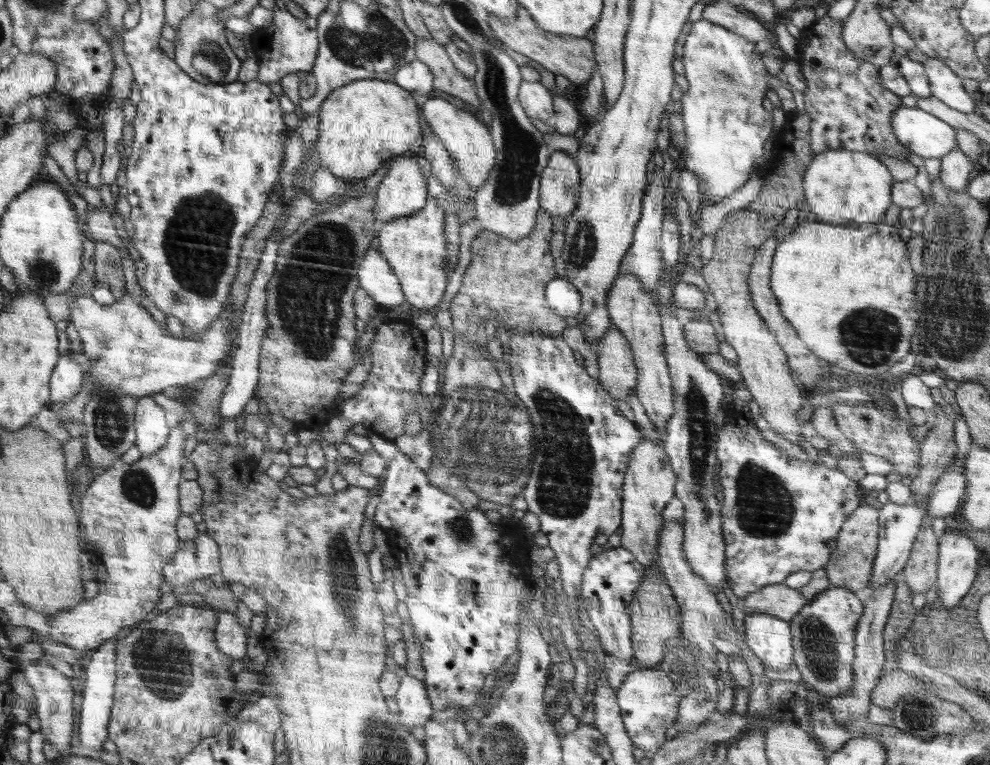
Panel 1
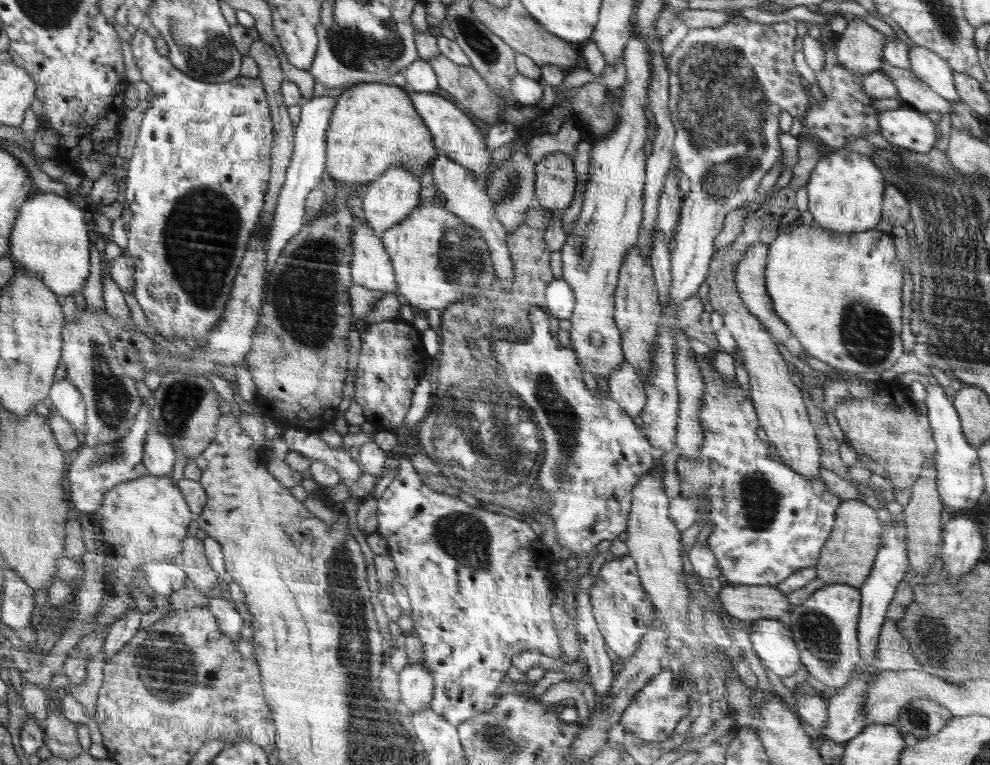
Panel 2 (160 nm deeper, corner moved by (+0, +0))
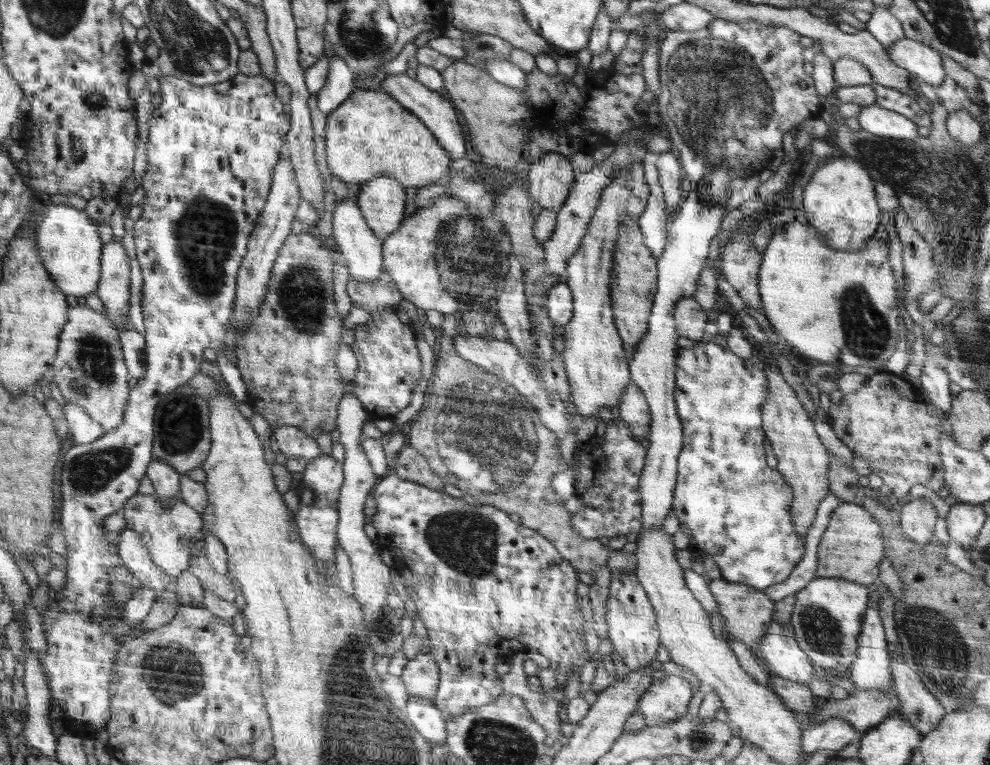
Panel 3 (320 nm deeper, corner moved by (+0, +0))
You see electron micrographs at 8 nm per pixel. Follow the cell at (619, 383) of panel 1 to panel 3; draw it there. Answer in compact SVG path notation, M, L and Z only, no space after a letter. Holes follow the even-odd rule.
M631 384L621 396L621 401L616 408L619 418L629 425L630 431L638 440L647 438L651 423L651 414L646 397L635 384Z

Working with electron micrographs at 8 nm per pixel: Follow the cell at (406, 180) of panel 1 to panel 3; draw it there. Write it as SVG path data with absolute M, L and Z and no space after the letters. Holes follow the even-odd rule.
M388 176L369 180L361 185L357 204L370 229L385 240L385 237L393 235L404 218L404 184Z

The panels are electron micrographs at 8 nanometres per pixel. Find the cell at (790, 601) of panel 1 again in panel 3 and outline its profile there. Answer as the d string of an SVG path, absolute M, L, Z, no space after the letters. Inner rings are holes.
M714 579L709 585L710 593L718 604L718 613L725 620L725 635L751 648L753 653L759 653L760 639L766 635L768 626L772 623L772 615L776 612L776 602L770 601L766 593L759 589L741 584L727 582L724 579Z

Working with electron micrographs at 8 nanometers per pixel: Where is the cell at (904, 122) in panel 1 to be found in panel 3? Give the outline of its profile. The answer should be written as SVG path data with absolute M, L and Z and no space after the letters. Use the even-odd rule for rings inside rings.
M875 103L862 108L858 114L858 124L862 130L876 136L908 141L914 144L920 138L918 126L910 119L881 108Z

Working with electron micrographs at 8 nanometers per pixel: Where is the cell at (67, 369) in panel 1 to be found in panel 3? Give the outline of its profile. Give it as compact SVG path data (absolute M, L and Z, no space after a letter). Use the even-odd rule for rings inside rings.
M67 402L62 408L69 426L70 444L88 444L104 436L103 426L92 420L81 406Z

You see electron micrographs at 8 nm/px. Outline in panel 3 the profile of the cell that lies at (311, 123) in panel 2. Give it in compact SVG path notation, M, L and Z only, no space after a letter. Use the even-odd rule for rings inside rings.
M332 55L327 61L328 78L325 86L317 94L318 110L326 116L336 110L356 90L354 86L356 75L347 62L338 55Z

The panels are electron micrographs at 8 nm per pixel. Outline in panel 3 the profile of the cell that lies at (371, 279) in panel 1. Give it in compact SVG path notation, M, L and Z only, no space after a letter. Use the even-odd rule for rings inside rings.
M344 199L337 202L332 212L333 239L337 241L339 251L342 252L344 268L348 269L350 278L372 283L384 272L384 240L374 234L368 222L365 221L361 207L354 199Z

